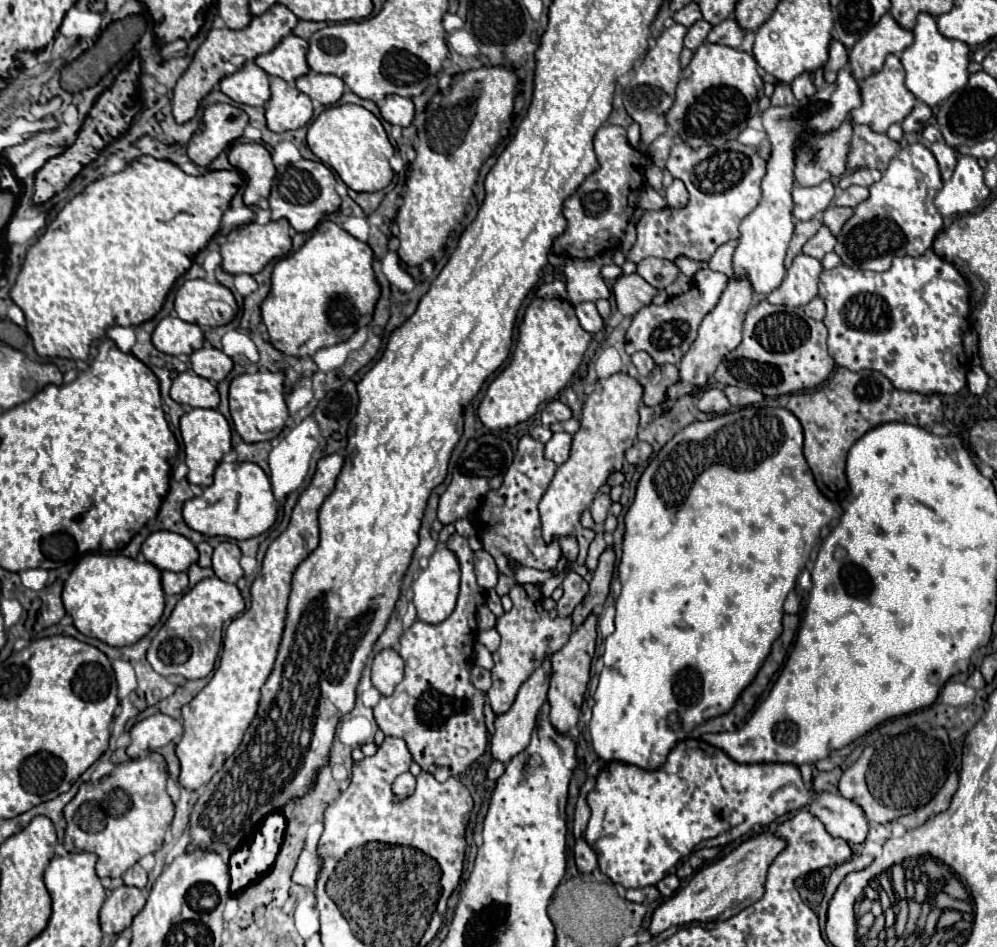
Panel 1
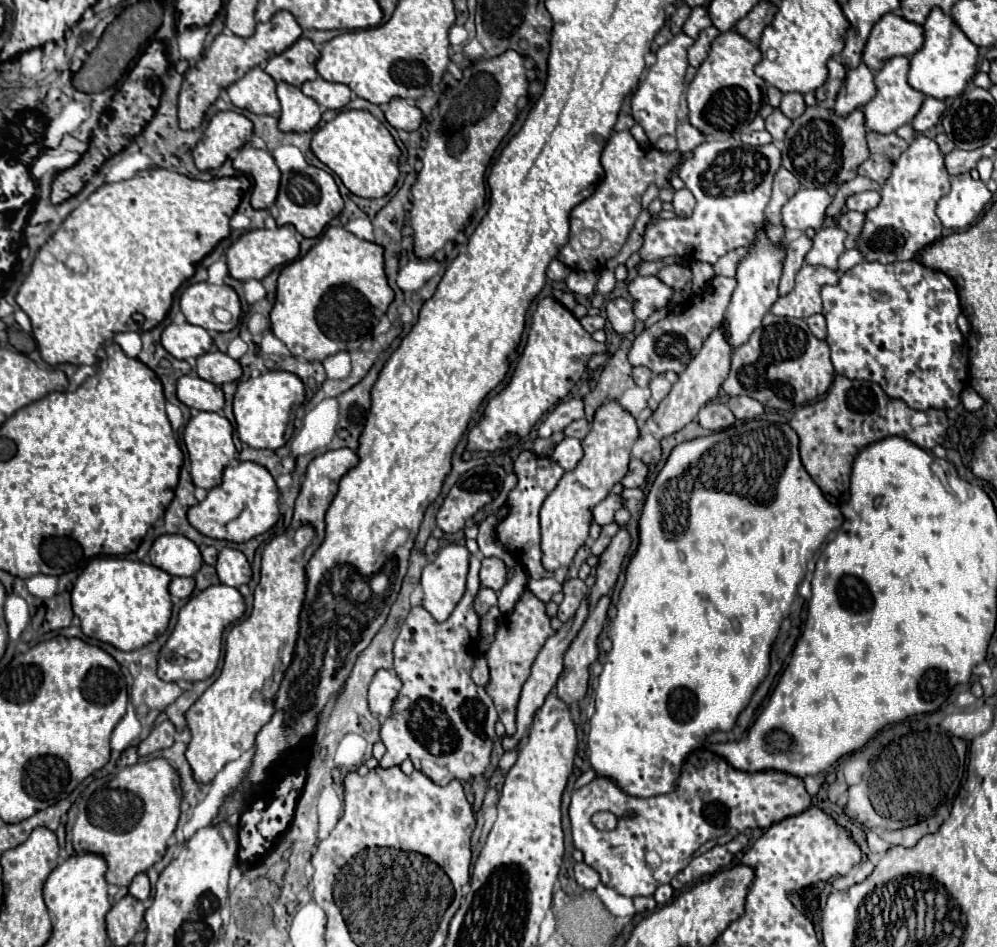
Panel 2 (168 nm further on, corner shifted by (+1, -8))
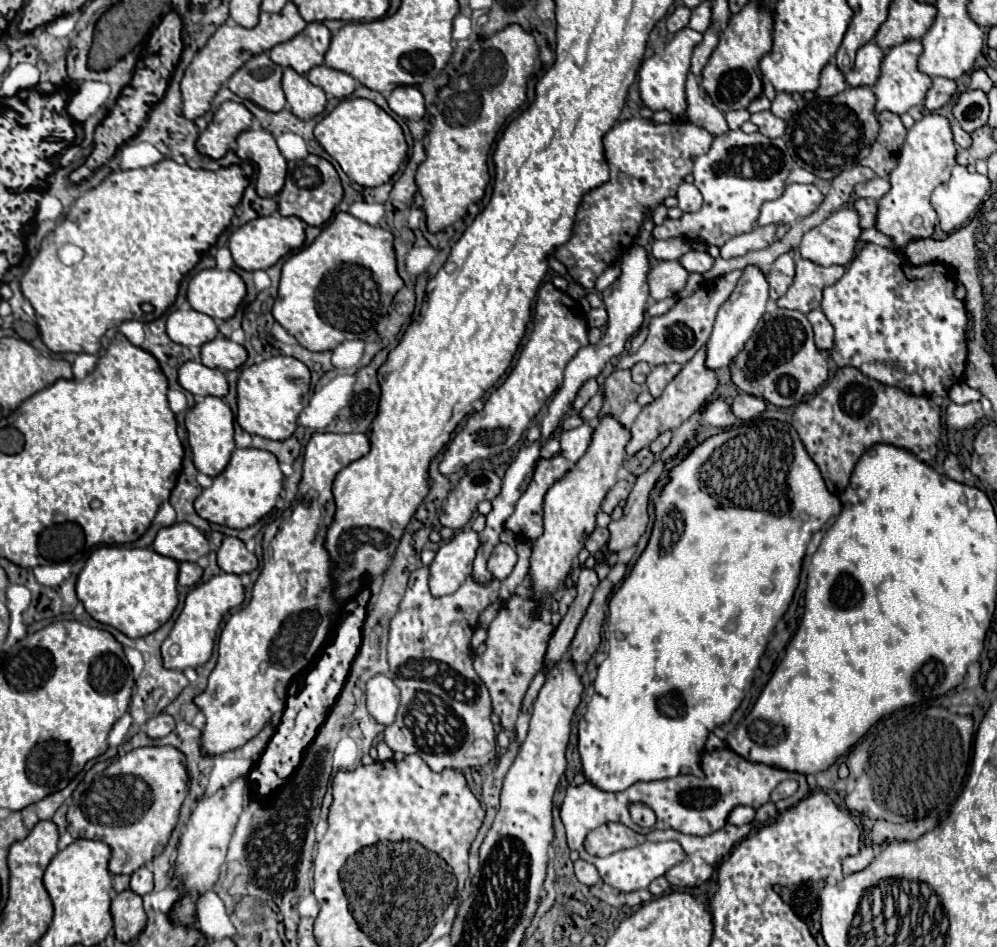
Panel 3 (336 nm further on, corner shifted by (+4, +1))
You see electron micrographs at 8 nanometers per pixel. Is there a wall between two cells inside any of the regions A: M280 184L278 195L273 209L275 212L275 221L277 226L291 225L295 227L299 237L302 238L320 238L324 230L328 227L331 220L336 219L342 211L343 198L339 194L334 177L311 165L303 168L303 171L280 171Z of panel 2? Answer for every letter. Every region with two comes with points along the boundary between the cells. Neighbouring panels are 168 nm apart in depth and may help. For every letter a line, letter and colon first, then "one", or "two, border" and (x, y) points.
A: one

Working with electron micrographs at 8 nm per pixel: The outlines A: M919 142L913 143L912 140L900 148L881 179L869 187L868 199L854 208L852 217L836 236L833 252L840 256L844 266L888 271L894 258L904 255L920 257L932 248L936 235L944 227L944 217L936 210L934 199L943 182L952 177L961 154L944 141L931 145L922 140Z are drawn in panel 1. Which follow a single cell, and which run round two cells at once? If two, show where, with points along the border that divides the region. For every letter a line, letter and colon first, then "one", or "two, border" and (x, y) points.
A: two, border (930, 145), (930, 150), (937, 162), (943, 181)

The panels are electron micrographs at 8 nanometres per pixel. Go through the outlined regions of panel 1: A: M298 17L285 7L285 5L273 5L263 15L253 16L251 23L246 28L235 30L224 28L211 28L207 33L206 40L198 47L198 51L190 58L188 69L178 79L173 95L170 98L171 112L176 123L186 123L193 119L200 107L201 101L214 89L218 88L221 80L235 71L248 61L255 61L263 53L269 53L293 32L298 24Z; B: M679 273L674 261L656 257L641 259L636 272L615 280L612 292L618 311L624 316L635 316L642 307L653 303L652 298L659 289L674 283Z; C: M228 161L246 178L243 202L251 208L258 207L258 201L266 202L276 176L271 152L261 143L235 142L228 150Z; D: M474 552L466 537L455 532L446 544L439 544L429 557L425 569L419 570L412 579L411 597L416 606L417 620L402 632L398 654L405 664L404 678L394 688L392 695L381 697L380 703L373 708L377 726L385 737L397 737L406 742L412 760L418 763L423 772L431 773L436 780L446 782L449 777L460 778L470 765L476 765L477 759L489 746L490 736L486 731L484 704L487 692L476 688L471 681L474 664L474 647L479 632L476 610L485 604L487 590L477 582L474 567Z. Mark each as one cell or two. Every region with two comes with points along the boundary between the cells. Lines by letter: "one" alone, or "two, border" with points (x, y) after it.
A: one
B: two, border (635, 272), (647, 282), (658, 289)
C: one
D: two, border (446, 543), (457, 558), (460, 569), (455, 606), (446, 618), (437, 623), (417, 620)

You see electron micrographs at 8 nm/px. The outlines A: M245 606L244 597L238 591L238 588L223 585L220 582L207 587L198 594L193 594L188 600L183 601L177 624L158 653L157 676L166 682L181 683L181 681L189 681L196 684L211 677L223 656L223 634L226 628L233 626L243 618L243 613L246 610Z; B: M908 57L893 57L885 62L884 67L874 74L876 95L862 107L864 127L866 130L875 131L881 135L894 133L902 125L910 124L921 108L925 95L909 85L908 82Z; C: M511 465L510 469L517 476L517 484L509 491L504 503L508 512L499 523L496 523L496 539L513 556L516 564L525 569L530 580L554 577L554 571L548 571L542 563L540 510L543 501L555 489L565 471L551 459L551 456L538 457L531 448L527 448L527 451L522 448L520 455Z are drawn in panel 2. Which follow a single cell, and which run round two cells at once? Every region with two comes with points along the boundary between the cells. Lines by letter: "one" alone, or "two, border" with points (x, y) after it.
A: one
B: one
C: one

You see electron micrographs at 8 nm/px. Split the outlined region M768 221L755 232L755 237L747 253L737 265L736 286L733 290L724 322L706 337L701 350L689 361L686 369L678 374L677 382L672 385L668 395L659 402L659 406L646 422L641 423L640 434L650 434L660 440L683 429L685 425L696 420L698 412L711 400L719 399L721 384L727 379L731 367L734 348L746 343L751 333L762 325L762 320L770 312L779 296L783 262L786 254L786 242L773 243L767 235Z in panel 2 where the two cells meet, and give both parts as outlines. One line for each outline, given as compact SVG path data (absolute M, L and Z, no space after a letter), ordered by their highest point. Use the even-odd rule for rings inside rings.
M768 221L755 232L755 237L749 246L747 253L737 265L736 286L733 290L724 322L729 332L729 343L732 348L746 343L751 333L762 325L762 320L767 312L770 312L773 303L779 296L779 282L781 280L783 262L786 254L786 242L773 243L767 235Z
M721 322L718 327L706 337L701 350L689 361L686 369L678 374L677 382L672 385L668 395L659 402L659 406L646 422L641 423L640 434L650 434L660 440L683 429L685 425L696 420L698 412L711 400L719 399L721 384L727 379L731 367L734 348L729 343L729 332L726 322Z

